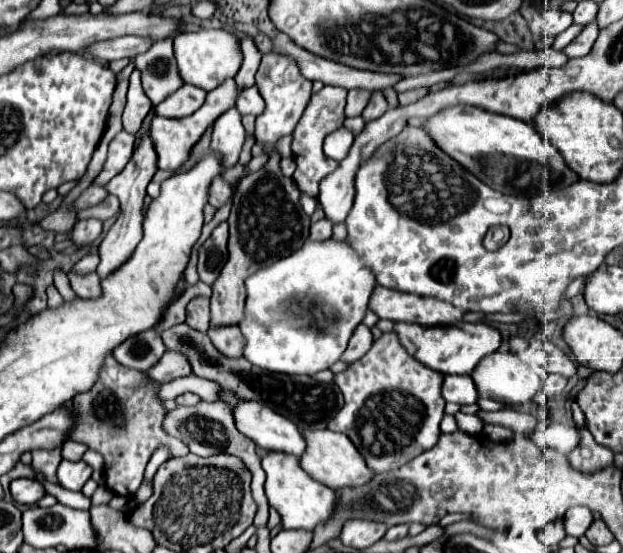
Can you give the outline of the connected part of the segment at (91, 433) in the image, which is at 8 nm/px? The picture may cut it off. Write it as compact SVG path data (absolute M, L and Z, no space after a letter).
M111 354L105 356L99 378L93 388L77 394L63 406L73 412L75 424L67 434L69 442L81 442L89 450L101 452L105 458L105 482L119 496L135 496L141 486L145 466L159 444L168 444L170 457L183 456L188 446L163 430L163 416L169 412L157 396L161 384L145 372L123 368Z

